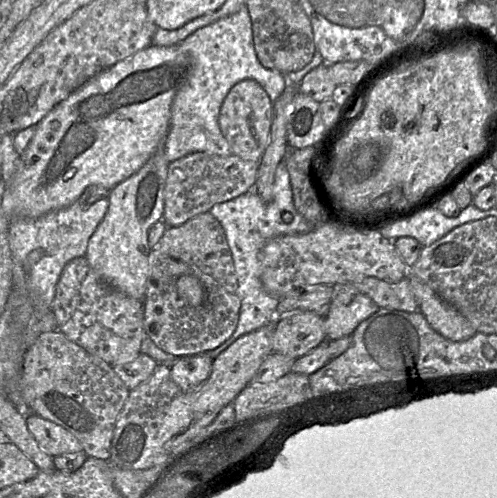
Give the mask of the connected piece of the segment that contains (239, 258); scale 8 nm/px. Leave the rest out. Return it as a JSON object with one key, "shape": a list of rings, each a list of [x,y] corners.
{"shape":[[[281,161],[275,171],[275,177],[274,177],[274,183],[273,183],[273,196],[272,196],[272,200],[271,202],[264,202],[261,197],[254,191],[254,190],[250,190],[244,194],[239,195],[236,198],[233,198],[231,200],[225,201],[225,202],[221,202],[221,203],[217,203],[215,204],[209,211],[221,224],[225,235],[226,235],[226,239],[227,239],[227,243],[232,255],[232,259],[233,259],[233,264],[234,264],[234,269],[235,269],[235,274],[237,277],[237,282],[238,282],[238,296],[240,297],[240,312],[239,312],[239,318],[238,318],[238,323],[237,326],[233,332],[233,334],[226,340],[224,341],[221,345],[219,345],[218,347],[216,347],[215,349],[212,349],[208,352],[205,353],[200,353],[200,354],[207,354],[209,356],[211,356],[212,358],[216,358],[222,351],[224,351],[227,347],[229,347],[235,340],[239,339],[241,336],[248,334],[250,332],[253,332],[265,325],[268,324],[272,324],[274,323],[274,321],[276,320],[276,307],[278,305],[279,302],[279,298],[277,298],[276,296],[270,294],[263,286],[261,278],[260,278],[260,252],[262,250],[262,248],[265,246],[265,244],[277,237],[277,236],[281,236],[281,235],[298,235],[298,234],[305,234],[310,232],[311,230],[314,229],[315,224],[307,221],[295,208],[294,203],[293,203],[293,196],[292,196],[292,189],[291,189],[291,184],[290,184],[290,178],[289,178],[289,173],[287,170],[287,167],[284,163],[284,161]]]}

